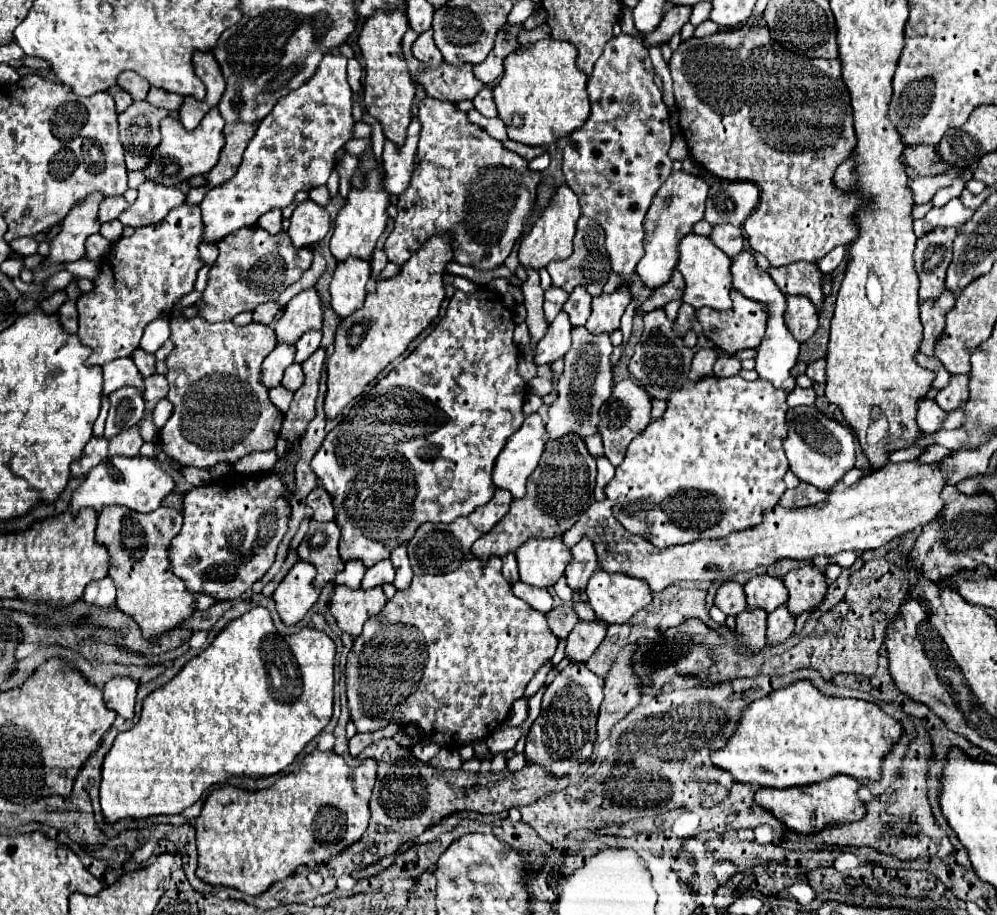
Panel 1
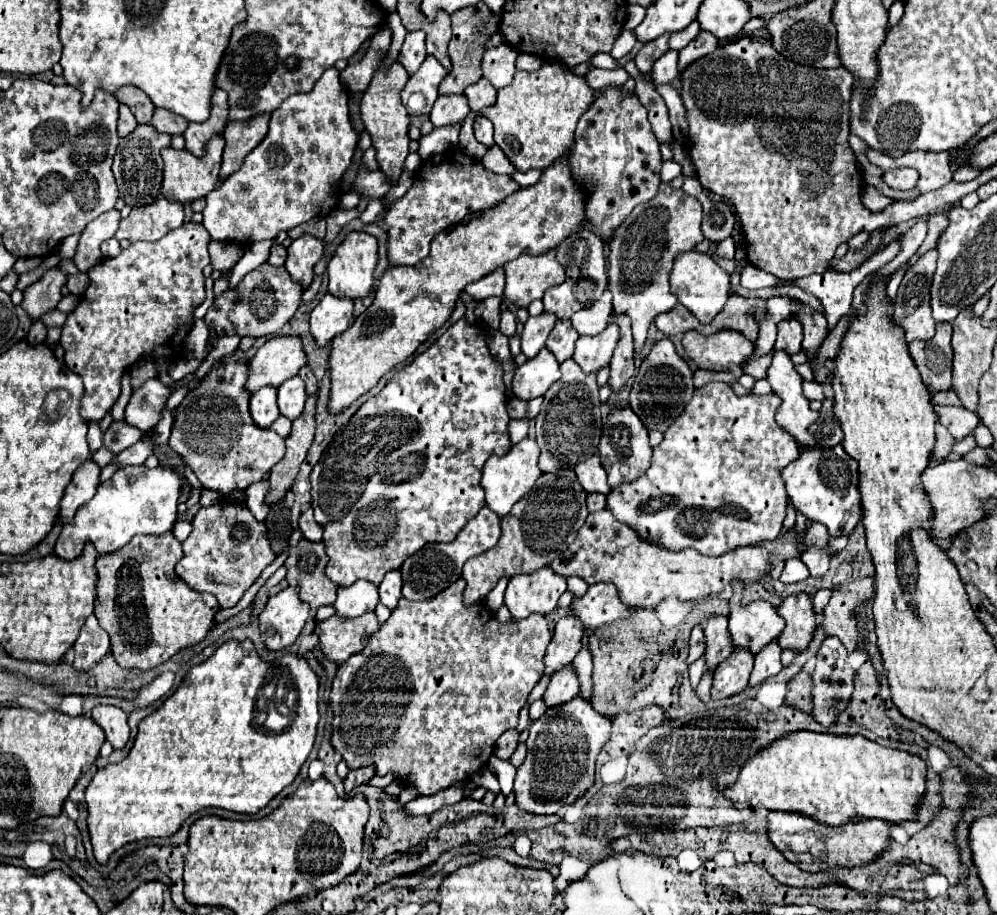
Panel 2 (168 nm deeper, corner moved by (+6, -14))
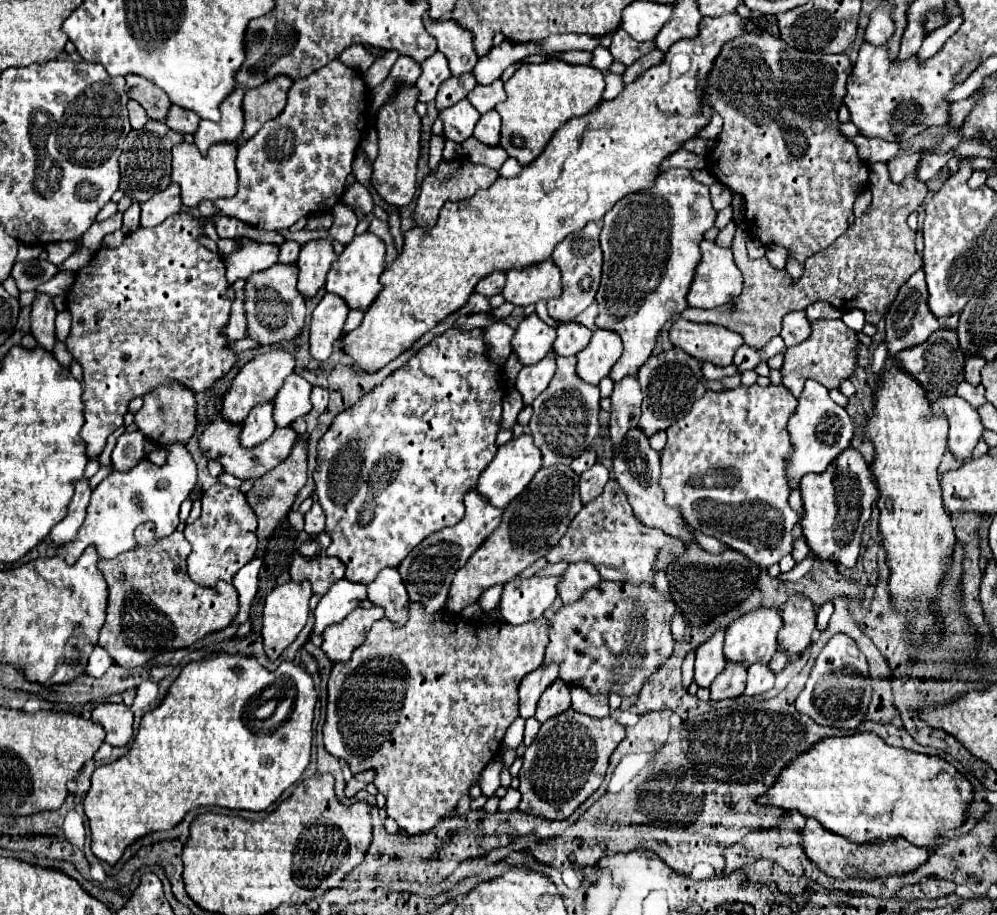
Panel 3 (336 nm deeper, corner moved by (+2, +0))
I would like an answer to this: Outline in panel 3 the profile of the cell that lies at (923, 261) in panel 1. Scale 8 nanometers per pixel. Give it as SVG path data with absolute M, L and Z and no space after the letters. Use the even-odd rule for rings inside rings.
M916 271L906 285L900 289L896 301L892 303L886 319L886 343L888 343L888 351L890 355L900 353L902 349L908 349L912 345L920 345L924 343L934 331L940 329L940 323L936 317L932 317L932 313L928 311L928 289L926 289L926 281L924 281L924 271Z

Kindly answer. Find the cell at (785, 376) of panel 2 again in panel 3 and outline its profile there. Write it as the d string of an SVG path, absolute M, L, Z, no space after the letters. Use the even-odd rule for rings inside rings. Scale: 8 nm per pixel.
M806 381L806 387L798 399L796 415L788 423L788 433L792 441L792 453L788 455L788 487L794 491L800 483L800 477L806 473L824 473L824 469L850 447L854 439L854 423L850 421L846 409L830 399L830 393L824 385Z

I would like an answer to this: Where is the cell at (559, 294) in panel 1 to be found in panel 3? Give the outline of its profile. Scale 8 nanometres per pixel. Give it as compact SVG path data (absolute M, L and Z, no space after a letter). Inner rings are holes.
M536 313L522 319L514 337L512 337L512 353L518 357L522 365L534 365L544 355L550 353L556 341L556 331L548 327Z

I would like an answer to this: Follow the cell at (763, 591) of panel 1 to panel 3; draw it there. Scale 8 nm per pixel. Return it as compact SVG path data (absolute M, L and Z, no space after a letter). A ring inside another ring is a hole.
M760 607L736 619L726 631L726 661L742 663L744 667L750 667L754 663L768 663L776 653L776 635L780 631L780 625L780 613L766 607Z

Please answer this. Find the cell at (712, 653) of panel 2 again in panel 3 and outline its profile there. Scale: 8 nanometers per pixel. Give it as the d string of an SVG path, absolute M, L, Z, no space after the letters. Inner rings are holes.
M720 629L712 639L696 649L696 663L694 663L694 683L698 687L710 687L716 675L722 673L726 661L722 655L724 645L724 629Z

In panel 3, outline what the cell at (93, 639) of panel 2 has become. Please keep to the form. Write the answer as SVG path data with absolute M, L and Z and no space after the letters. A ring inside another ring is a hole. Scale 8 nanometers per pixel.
M96 645L94 651L92 651L92 655L90 655L90 661L88 661L86 673L92 675L92 677L102 677L102 675L108 671L110 665L112 665L112 659L108 657L106 649L102 649L100 645Z

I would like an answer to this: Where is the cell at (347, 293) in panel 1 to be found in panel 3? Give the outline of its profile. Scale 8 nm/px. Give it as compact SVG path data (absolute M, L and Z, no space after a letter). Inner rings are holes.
M326 293L312 313L310 327L310 355L318 361L326 361L340 339L344 321L348 317L348 305L338 295Z

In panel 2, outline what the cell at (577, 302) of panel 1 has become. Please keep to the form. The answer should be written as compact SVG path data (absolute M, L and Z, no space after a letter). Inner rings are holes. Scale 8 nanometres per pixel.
M570 319L558 321L556 327L552 329L548 341L546 341L546 347L548 347L548 349L556 355L556 359L562 363L562 361L566 361L568 357L572 357L576 339L578 339L578 331L572 327Z

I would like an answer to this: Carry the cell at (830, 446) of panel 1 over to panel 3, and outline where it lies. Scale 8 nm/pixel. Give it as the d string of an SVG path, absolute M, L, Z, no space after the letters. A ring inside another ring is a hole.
M850 447L824 473L804 475L800 481L800 497L804 505L800 529L810 547L810 553L820 561L854 567L860 553L864 525L870 519L872 503L878 497L870 479L870 469L862 455Z

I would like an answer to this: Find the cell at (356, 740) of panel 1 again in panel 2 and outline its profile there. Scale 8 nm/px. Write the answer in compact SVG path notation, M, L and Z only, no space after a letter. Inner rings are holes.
M366 765L366 767L358 767L358 769L350 769L348 777L344 779L344 789L346 789L346 793L350 793L354 785L368 781L372 775L374 775L374 767L372 767L372 765Z

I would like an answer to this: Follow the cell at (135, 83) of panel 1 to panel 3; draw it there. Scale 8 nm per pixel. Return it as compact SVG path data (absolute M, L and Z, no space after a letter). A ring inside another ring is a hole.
M126 75L126 93L130 99L138 101L146 109L150 119L166 121L166 115L168 115L168 109L172 103L168 101L168 95L164 95L160 89L156 89L156 85L146 81L144 77Z

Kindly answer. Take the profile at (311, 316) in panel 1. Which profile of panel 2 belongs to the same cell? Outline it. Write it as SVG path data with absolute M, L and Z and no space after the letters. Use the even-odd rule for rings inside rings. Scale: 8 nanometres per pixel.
M274 335L252 357L246 389L254 393L264 385L280 387L286 379L294 377L304 363L306 353L300 335Z

